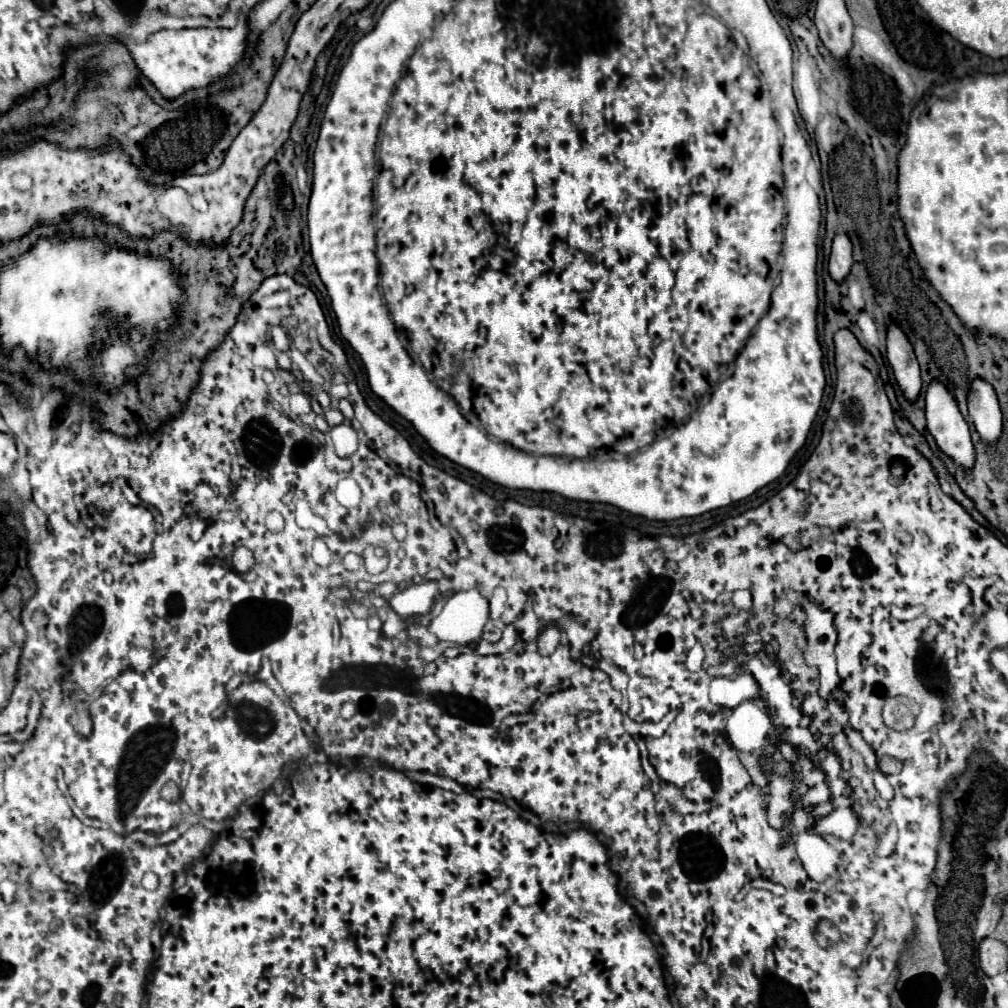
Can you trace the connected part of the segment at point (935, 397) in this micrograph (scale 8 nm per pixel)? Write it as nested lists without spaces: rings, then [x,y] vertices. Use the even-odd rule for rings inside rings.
[[[931,384],[927,390],[927,430],[935,438],[939,450],[949,456],[959,468],[971,470],[975,466],[975,448],[969,426],[955,408],[951,392],[943,384]]]

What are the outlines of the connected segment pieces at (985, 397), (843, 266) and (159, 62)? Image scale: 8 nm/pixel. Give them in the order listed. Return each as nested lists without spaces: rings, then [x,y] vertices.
[[[975,380],[969,392],[969,416],[981,440],[985,444],[995,444],[1001,436],[1001,410],[991,384]]]
[[[839,232],[833,238],[831,256],[829,256],[829,274],[833,278],[847,278],[853,266],[853,246],[847,234]]]
[[[243,6],[239,23],[235,28],[183,28],[183,30],[159,30],[143,42],[125,42],[135,64],[143,74],[161,90],[165,98],[175,98],[191,88],[207,86],[215,78],[227,76],[237,60],[243,56],[249,28],[246,17],[254,6]]]

